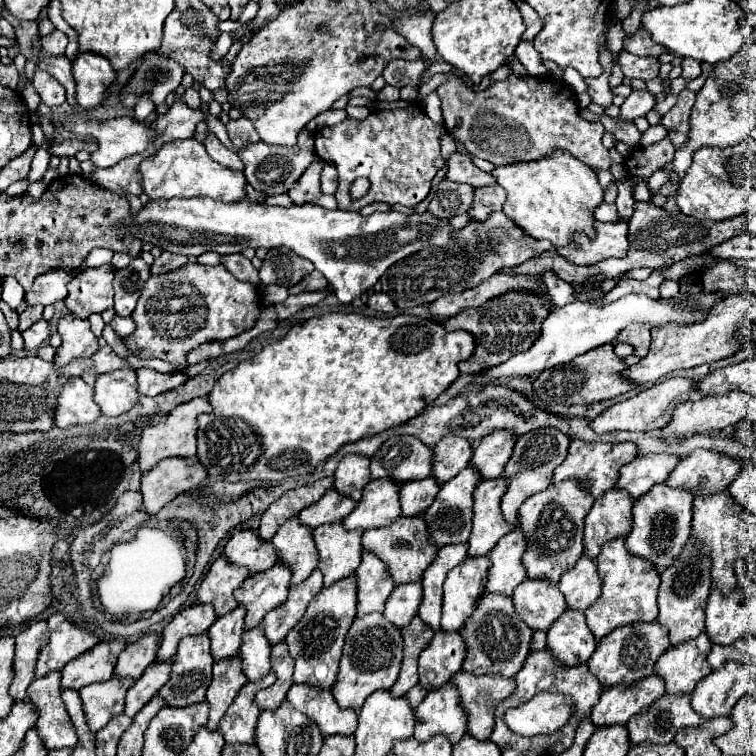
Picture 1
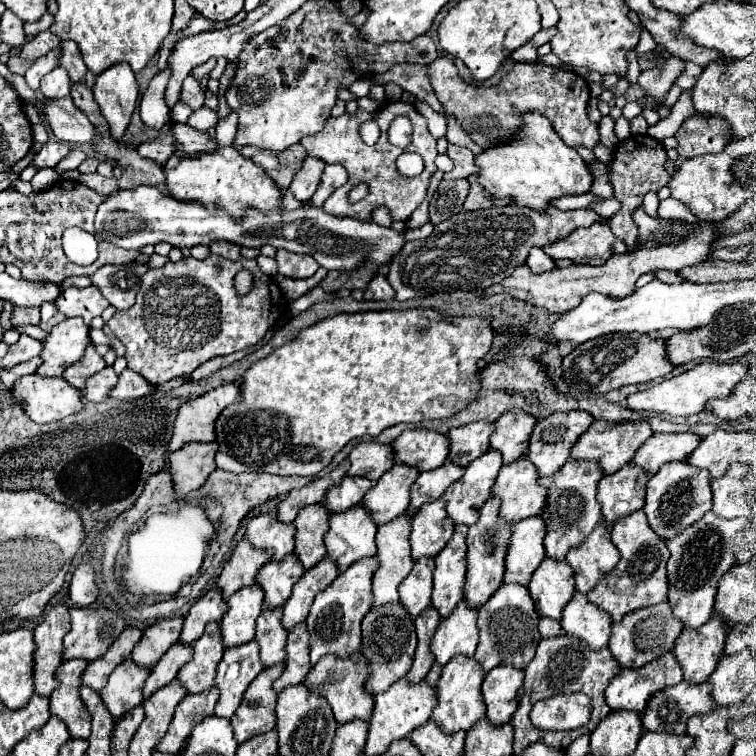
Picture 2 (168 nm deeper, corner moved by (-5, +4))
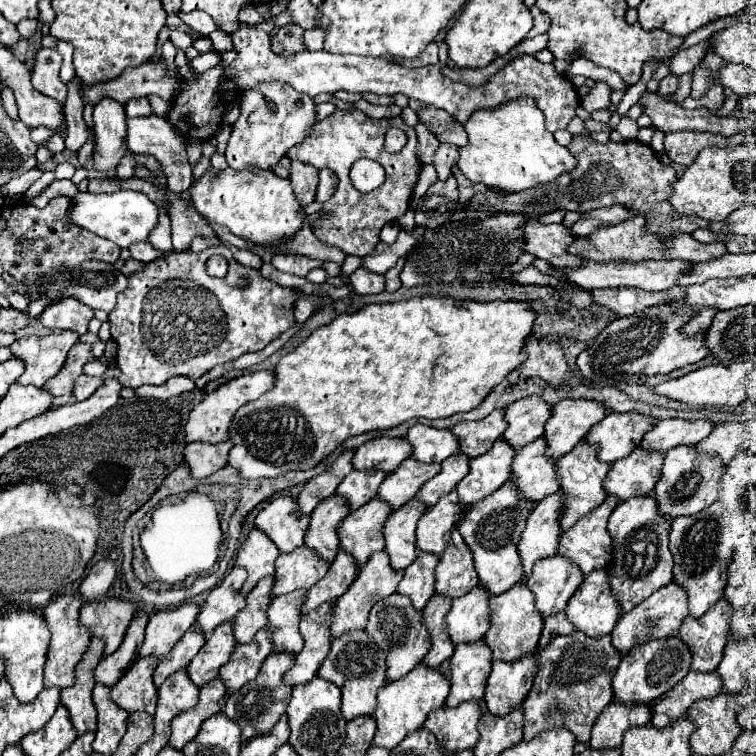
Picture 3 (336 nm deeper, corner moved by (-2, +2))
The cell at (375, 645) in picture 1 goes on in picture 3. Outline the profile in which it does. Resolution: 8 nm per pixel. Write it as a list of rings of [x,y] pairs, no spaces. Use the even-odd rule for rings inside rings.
[[[391,594],[391,596],[379,600],[371,608],[365,630],[371,634],[375,644],[379,644],[379,648],[383,648],[387,652],[387,660],[385,660],[387,682],[399,680],[401,676],[411,672],[419,664],[419,660],[423,660],[423,656],[427,654],[427,650],[431,646],[421,612],[411,606],[411,600],[407,596],[401,596],[401,594]]]

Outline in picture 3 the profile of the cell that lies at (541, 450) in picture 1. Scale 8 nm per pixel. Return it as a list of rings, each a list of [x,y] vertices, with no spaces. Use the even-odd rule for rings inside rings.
[[[561,400],[553,406],[551,418],[545,424],[545,454],[559,460],[581,442],[587,432],[607,416],[601,402],[595,400]]]

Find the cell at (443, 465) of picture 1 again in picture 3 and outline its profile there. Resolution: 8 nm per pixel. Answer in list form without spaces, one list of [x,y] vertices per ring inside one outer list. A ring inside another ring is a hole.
[[[495,410],[477,422],[461,422],[451,432],[459,440],[459,450],[469,458],[477,458],[479,454],[485,454],[505,432],[503,410]]]

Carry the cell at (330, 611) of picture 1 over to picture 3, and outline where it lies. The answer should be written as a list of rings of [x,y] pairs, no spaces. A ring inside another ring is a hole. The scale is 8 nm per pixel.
[[[375,552],[367,564],[359,566],[359,574],[357,574],[357,580],[351,584],[351,588],[339,596],[331,608],[331,614],[329,614],[329,622],[331,622],[331,638],[339,638],[347,632],[353,632],[353,630],[363,630],[365,624],[367,624],[367,616],[369,616],[369,610],[371,606],[377,602],[377,600],[383,600],[385,596],[393,594],[397,584],[401,582],[401,576],[403,572],[395,572],[391,566],[389,566],[389,556],[387,552]]]

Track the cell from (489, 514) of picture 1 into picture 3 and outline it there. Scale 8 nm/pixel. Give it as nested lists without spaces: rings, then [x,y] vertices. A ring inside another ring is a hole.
[[[537,438],[525,448],[519,448],[511,464],[511,480],[517,486],[519,498],[531,502],[539,502],[559,490],[559,482],[555,480],[555,462],[545,456],[543,442],[543,438]]]

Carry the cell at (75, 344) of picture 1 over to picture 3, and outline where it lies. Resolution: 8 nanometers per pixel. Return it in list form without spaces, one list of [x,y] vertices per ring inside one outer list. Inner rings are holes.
[[[51,332],[47,336],[27,336],[11,344],[11,352],[25,362],[25,372],[19,384],[33,384],[41,388],[47,380],[57,376],[67,360],[67,352],[79,340],[77,332]]]

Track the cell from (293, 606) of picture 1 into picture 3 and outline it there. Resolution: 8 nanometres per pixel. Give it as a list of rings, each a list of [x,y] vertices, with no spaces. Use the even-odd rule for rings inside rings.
[[[339,550],[337,558],[331,562],[327,574],[307,590],[307,596],[301,604],[301,614],[307,614],[315,608],[319,608],[323,602],[333,602],[335,598],[345,594],[347,588],[351,586],[351,582],[355,580],[355,576],[357,576],[357,566],[355,566],[353,558],[347,552]]]

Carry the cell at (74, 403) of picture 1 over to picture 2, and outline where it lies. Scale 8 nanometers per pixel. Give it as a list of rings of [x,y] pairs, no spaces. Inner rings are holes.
[[[22,376],[14,384],[14,402],[36,424],[62,420],[82,408],[82,390],[72,388],[62,378]]]

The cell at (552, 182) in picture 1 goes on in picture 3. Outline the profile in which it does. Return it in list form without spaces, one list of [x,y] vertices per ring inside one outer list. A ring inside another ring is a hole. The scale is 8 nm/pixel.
[[[525,96],[505,102],[495,110],[477,110],[465,122],[465,132],[469,144],[459,148],[459,170],[471,182],[483,182],[501,192],[523,192],[539,184],[549,184],[561,174],[571,172],[577,164],[571,152],[547,132],[545,116],[535,106],[535,100]]]

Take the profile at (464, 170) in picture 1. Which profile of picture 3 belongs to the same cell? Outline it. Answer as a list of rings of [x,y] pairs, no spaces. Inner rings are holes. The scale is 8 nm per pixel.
[[[441,144],[437,148],[433,166],[437,168],[439,180],[447,180],[451,176],[451,168],[457,164],[459,160],[459,148],[455,144]]]

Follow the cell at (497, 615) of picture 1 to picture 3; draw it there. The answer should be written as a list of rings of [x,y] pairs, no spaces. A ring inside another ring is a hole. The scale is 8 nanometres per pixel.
[[[523,582],[515,584],[505,594],[489,598],[489,620],[491,620],[491,628],[485,634],[483,642],[491,648],[493,660],[513,662],[513,660],[521,660],[523,656],[535,652],[541,630],[543,630],[543,618],[539,616],[539,612],[535,612],[533,594]]]

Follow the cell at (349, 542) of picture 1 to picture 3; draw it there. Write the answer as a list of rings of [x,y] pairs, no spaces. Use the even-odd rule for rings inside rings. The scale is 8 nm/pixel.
[[[369,500],[359,510],[353,510],[337,526],[339,550],[353,556],[355,564],[365,564],[369,556],[383,550],[383,522],[391,514],[391,508],[383,500]]]

